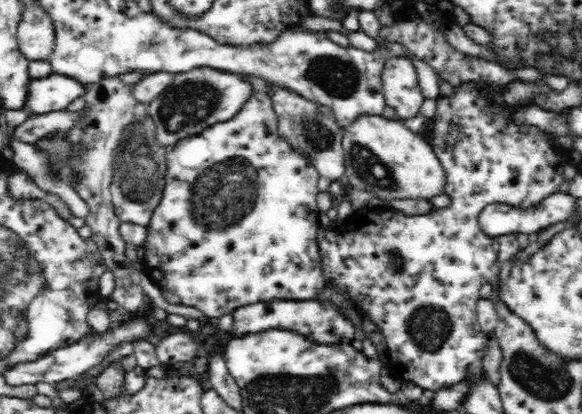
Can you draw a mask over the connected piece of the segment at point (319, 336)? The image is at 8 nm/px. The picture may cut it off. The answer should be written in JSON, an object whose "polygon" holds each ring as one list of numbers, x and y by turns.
{"polygon":[[328,298,325,301,315,300,259,300,257,303,243,304,236,308,233,315,231,334,234,337,249,335,252,332,267,331,269,328,294,329,303,336,310,337,319,344,332,344,333,341,350,341,355,339,356,327,351,323]]}

